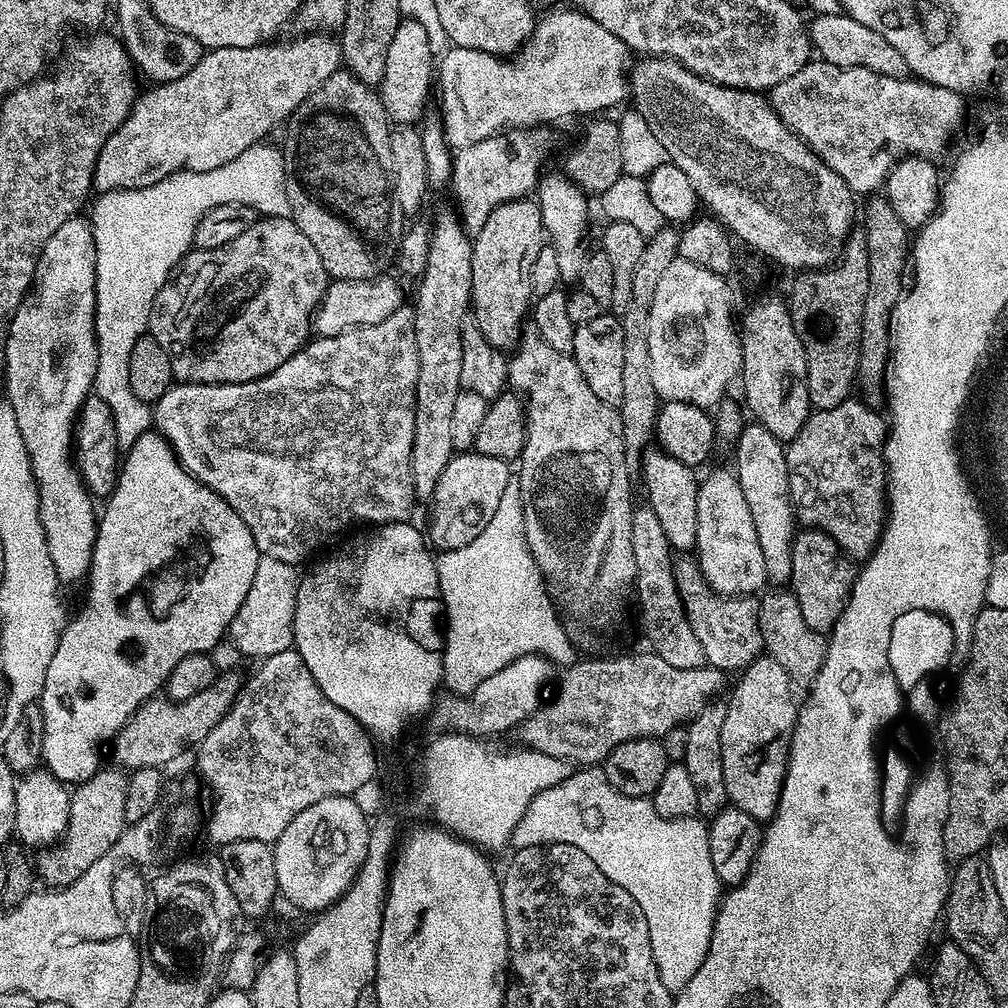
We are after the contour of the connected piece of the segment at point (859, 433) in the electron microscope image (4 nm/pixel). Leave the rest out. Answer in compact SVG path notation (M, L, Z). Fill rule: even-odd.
M857 398L838 402L838 406L809 411L802 430L786 444L786 466L790 478L792 507L801 525L822 530L834 540L845 556L863 562L872 555L880 540L886 519L886 465L884 437L886 420Z

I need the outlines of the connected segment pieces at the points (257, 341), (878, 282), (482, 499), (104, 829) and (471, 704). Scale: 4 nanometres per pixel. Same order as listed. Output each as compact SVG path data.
M268 214L263 218L258 218L249 228L242 230L234 242L226 242L226 246L217 248L201 248L189 251L176 266L175 272L169 276L167 282L158 290L154 298L154 306L150 310L150 322L148 332L156 339L158 346L166 350L166 358L170 358L170 370L173 381L182 384L241 384L262 378L282 366L286 358L290 358L299 352L310 339L312 332L312 316L319 306L324 291L328 288L330 277L327 270L322 266L322 258L318 258L318 250L310 243L310 238L298 230L298 226L287 215Z
M876 194L864 208L864 225L868 251L870 278L866 290L866 302L862 306L862 338L860 339L860 366L858 376L870 387L879 389L884 378L884 367L888 365L888 323L894 306L906 288L906 265L910 260L910 232L894 214L888 197Z
M475 450L453 455L446 470L442 470L442 478L438 478L438 486L434 486L430 501L432 513L426 527L427 543L440 552L449 552L458 550L458 546L466 546L466 542L474 542L474 538L482 534L486 522L494 518L494 510L498 510L498 502L510 483L508 468L509 461L483 456Z
M101 766L89 780L75 785L71 793L70 818L63 836L54 844L37 851L34 871L49 889L73 884L98 858L102 858L118 842L126 827L126 788L129 773L119 766Z
M535 654L520 656L517 660L511 660L505 668L498 670L498 674L494 677L494 682L481 686L472 695L441 695L435 701L434 707L430 712L430 717L432 716L433 722L440 727L440 730L464 732L467 736L475 736L477 738L496 738L492 736L498 735L499 732L506 732L510 728L519 729L526 718L530 718L539 710L542 701L545 699L544 687L552 680L552 662L547 656L538 656Z

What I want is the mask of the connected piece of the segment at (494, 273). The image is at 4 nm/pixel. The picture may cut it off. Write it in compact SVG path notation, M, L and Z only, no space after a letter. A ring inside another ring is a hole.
M525 198L511 200L500 204L486 218L486 226L474 233L472 240L472 303L471 311L474 313L474 322L482 330L486 342L490 346L501 350L515 349L521 335L520 323L526 320L533 303L532 287L530 286L530 270L538 258L538 250L546 247L546 233L539 203L535 199Z

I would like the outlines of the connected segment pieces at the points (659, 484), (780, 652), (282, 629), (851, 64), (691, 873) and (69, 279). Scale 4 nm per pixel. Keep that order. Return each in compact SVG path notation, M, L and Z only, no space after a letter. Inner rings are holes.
M663 450L645 451L642 461L642 477L648 487L646 502L658 514L658 522L662 522L662 530L668 539L668 545L677 553L684 554L695 549L698 534L698 490L700 480L695 467L686 462L680 462L669 452Z
M790 590L772 591L776 592L765 591L759 597L758 626L762 630L764 652L772 656L774 662L782 666L782 670L786 670L793 685L811 685L824 661L825 637L806 626L805 620L802 619L802 610L798 610L798 602Z
M261 555L258 570L254 570L254 582L250 582L250 590L242 606L238 606L238 614L234 614L226 633L227 639L240 651L241 657L263 658L293 647L292 627L297 583L298 572L293 565Z
M843 11L838 14L813 15L807 25L808 39L819 59L830 62L834 66L843 68L865 68L874 70L874 74L886 74L887 76L908 76L909 70L902 54L882 38L870 26L862 26L854 17Z
M584 766L558 782L558 786L550 786L550 790L542 790L533 798L522 814L522 820L512 831L510 844L513 849L543 844L578 846L578 850L587 854L594 866L610 878L610 882L618 882L618 886L622 886L622 890L626 890L626 894L642 906L650 934L650 950L658 966L662 986L675 994L683 990L694 974L698 974L698 966L702 966L712 937L716 909L722 899L722 885L718 874L714 874L714 862L710 858L708 824L699 815L662 818L658 810L654 810L651 799L622 794L610 786L603 767Z
M77 214L71 216L66 222L62 222L62 226L58 226L58 230L54 230L54 234L50 234L46 246L42 246L42 254L38 258L38 266L32 279L31 289L18 306L16 313L13 314L12 321L8 327L6 362L2 368L4 384L8 387L6 399L12 405L14 418L18 418L18 430L22 430L22 442L26 442L28 456L32 459L32 473L36 479L36 485L40 488L40 517L42 518L42 530L46 534L46 546L50 546L50 556L54 562L54 570L65 585L72 584L75 580L83 581L87 577L88 568L92 565L92 551L96 545L96 526L98 523L98 508L92 505L94 497L83 484L83 480L73 464L76 417L80 414L84 399L93 391L96 382L96 366L100 361L98 346L96 345L96 327L94 326L94 318L96 317L96 247L94 246L92 225L85 217L84 220L82 217L83 215Z

